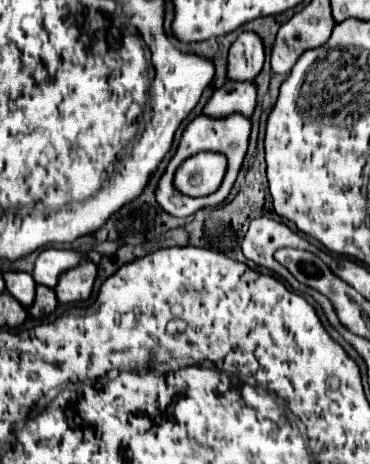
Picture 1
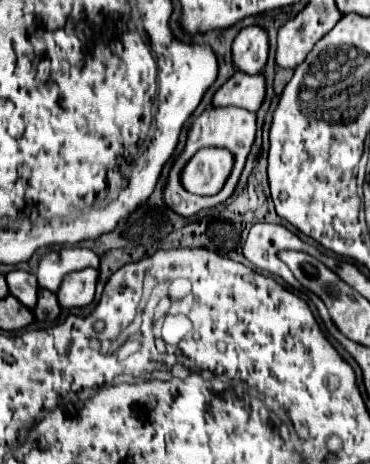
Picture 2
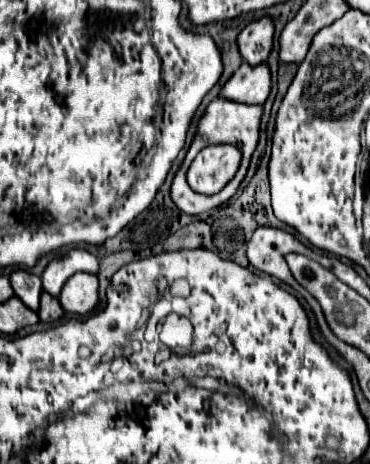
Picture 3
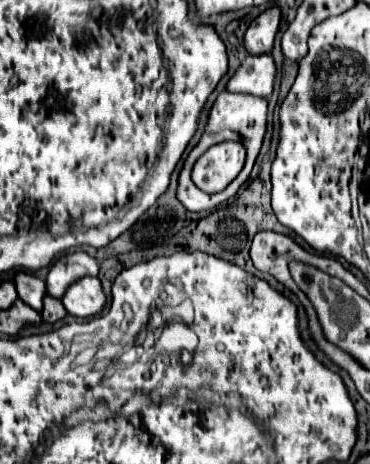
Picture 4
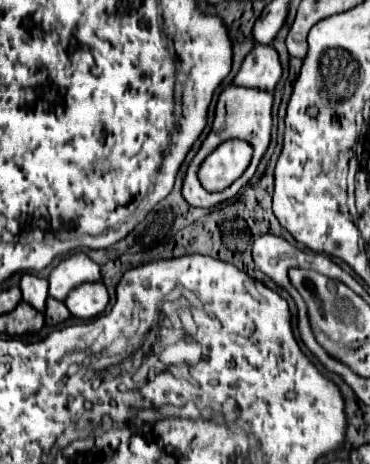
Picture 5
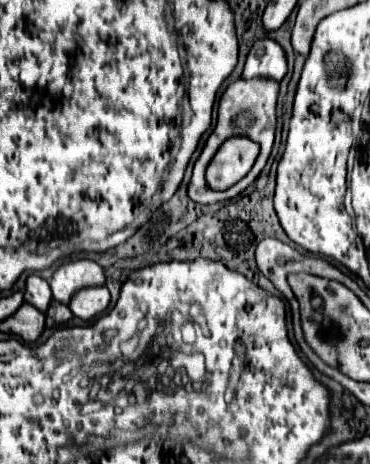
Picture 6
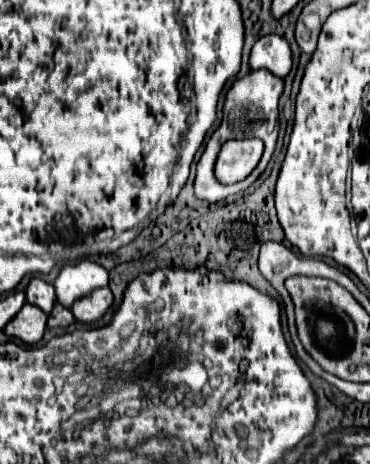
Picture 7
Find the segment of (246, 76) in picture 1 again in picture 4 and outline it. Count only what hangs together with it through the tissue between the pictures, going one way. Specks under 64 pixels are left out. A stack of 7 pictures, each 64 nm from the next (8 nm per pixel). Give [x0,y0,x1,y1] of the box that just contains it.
[246,6,280,54]

